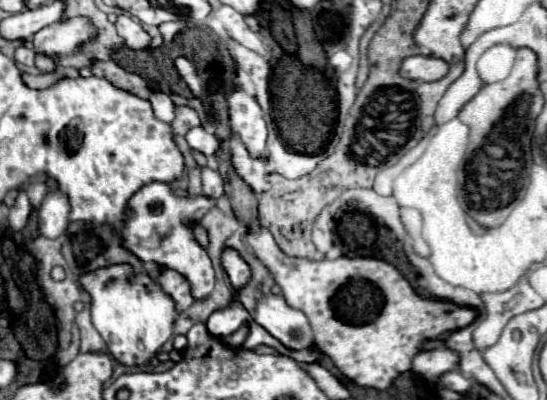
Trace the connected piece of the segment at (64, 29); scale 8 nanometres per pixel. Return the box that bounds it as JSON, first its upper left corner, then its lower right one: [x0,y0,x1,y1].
[34,18,94,54]

